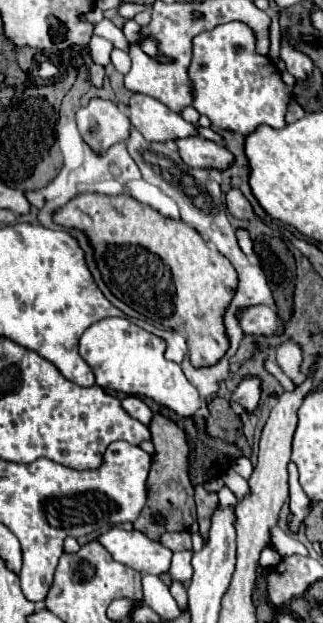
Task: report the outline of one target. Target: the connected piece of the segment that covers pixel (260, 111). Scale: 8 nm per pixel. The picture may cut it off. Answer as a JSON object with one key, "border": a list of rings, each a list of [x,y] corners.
{"border":[[[234,21],[218,25],[212,31],[200,33],[194,39],[194,57],[190,65],[190,79],[194,83],[194,109],[206,115],[214,127],[230,129],[242,135],[254,133],[260,125],[282,129],[290,89],[282,83],[276,65],[254,53],[256,39],[248,25]]]}

